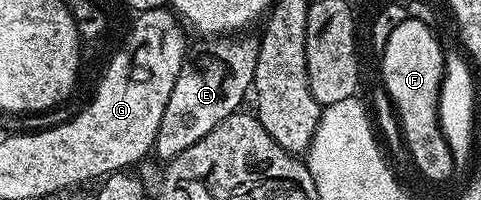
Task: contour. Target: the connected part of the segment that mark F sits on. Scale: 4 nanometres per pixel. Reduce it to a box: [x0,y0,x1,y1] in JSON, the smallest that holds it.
[381,18,455,183]

